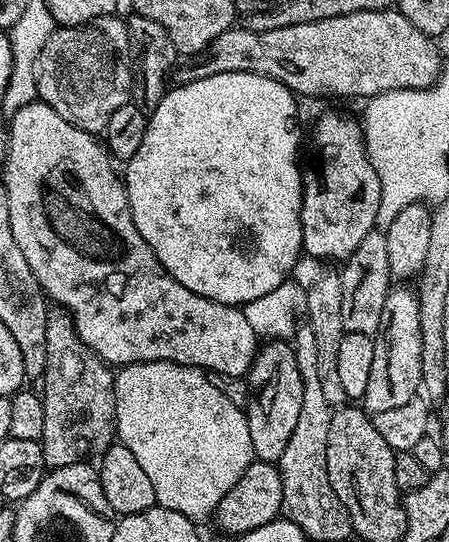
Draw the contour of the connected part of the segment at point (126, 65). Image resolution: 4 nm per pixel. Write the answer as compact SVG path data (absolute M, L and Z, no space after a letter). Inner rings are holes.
M119 16L99 17L93 21L86 22L85 25L66 25L57 27L52 30L50 39L46 39L46 43L42 47L42 51L36 60L36 95L39 100L46 102L50 107L54 107L54 111L58 111L58 115L62 115L62 119L66 119L70 123L74 123L74 127L78 127L82 131L93 135L103 134L104 128L110 123L110 115L114 115L114 111L118 111L118 107L129 104L130 98L134 93L134 46L132 39L128 35L128 26L123 20L119 21Z

